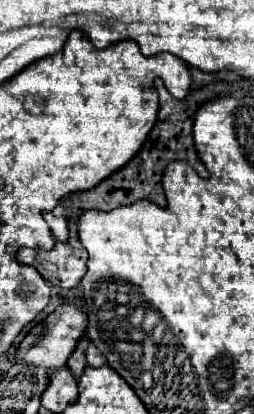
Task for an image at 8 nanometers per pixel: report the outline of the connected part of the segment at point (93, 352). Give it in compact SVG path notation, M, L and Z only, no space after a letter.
M91 343L89 349L87 349L87 365L99 367L99 365L105 365L105 363L107 363L107 361L105 361L105 355Z

